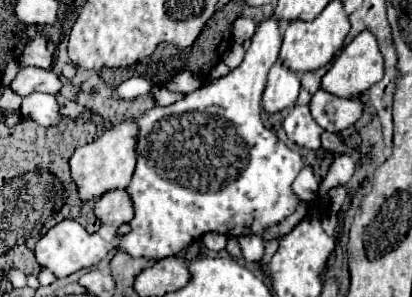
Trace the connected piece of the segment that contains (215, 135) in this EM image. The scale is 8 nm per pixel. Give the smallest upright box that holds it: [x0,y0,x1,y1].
[34,18,304,278]

